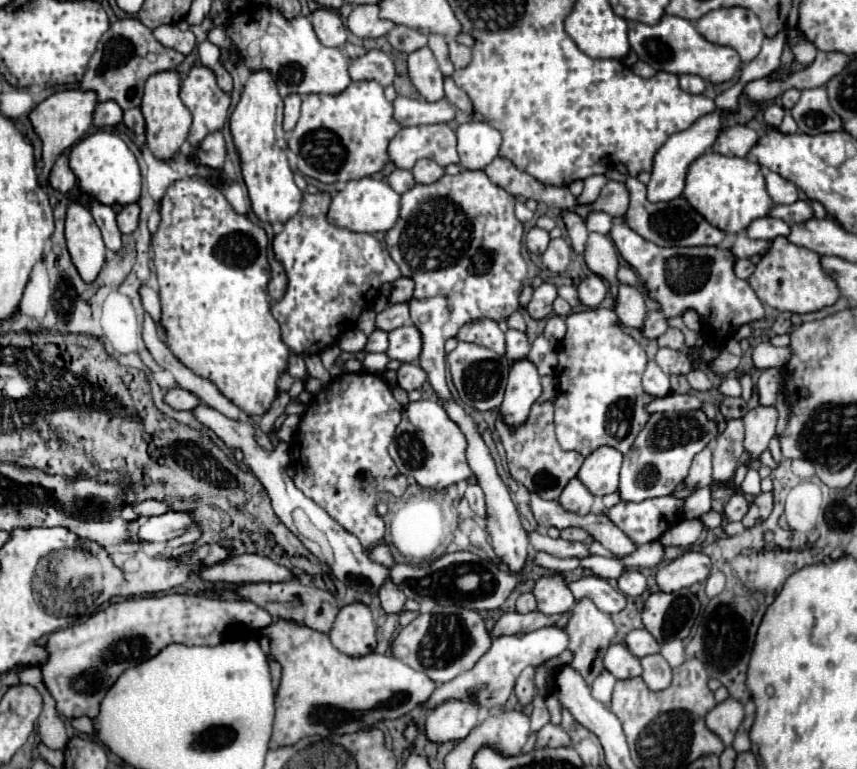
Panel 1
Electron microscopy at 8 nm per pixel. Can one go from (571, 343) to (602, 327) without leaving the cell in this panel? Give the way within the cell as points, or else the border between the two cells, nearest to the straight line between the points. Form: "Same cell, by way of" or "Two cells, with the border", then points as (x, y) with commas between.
Same cell, by way of (586, 334)

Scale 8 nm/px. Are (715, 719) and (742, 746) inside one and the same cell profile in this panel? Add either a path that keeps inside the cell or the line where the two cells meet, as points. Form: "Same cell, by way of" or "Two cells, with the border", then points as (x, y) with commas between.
Two cells, with the border (732, 746), (737, 729), (741, 726), (741, 723), (743, 722), (746, 713)

